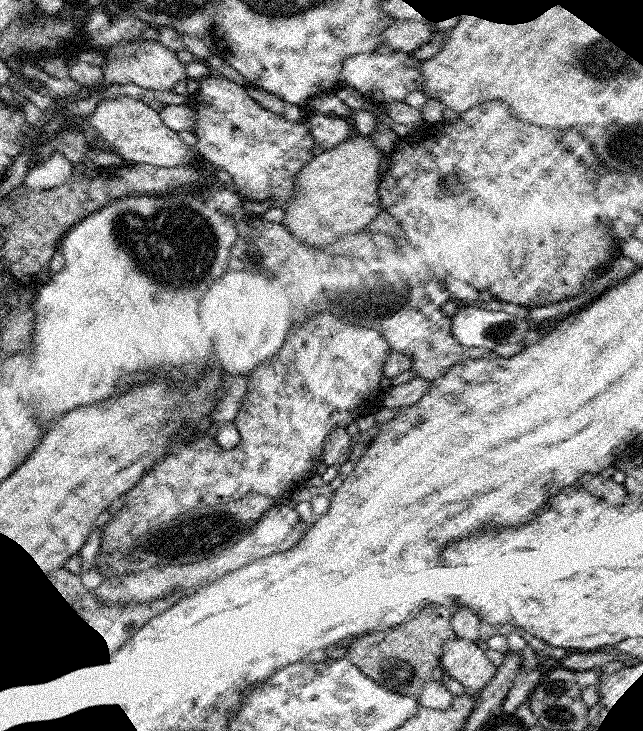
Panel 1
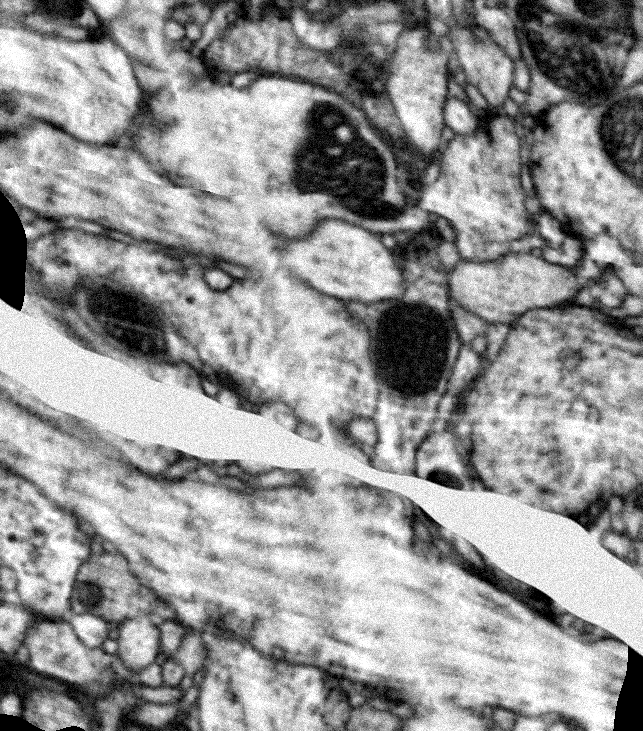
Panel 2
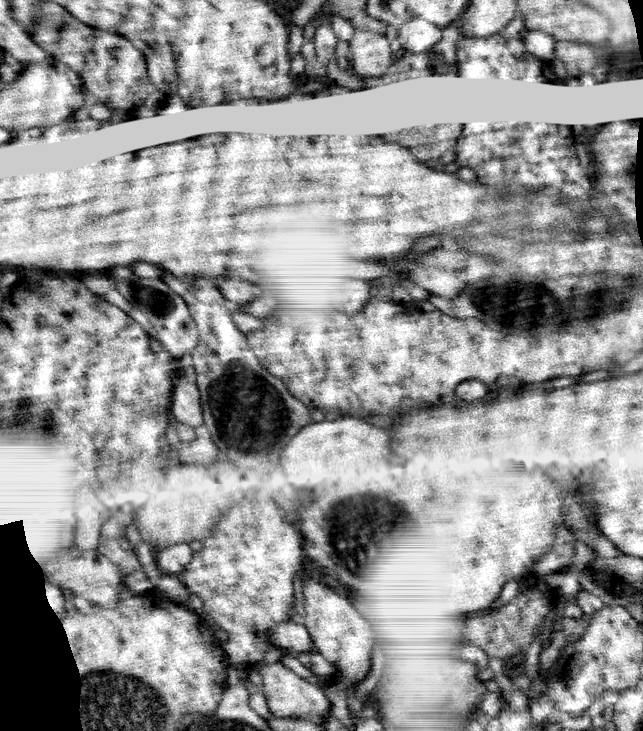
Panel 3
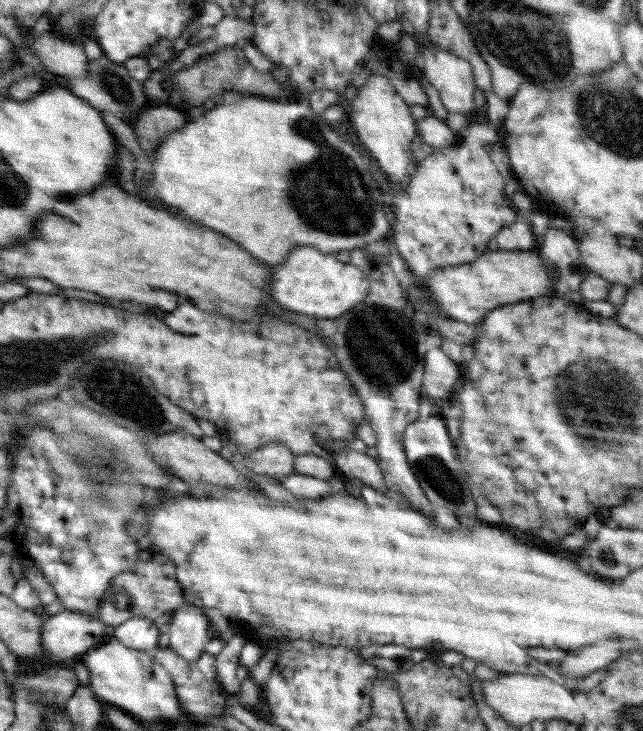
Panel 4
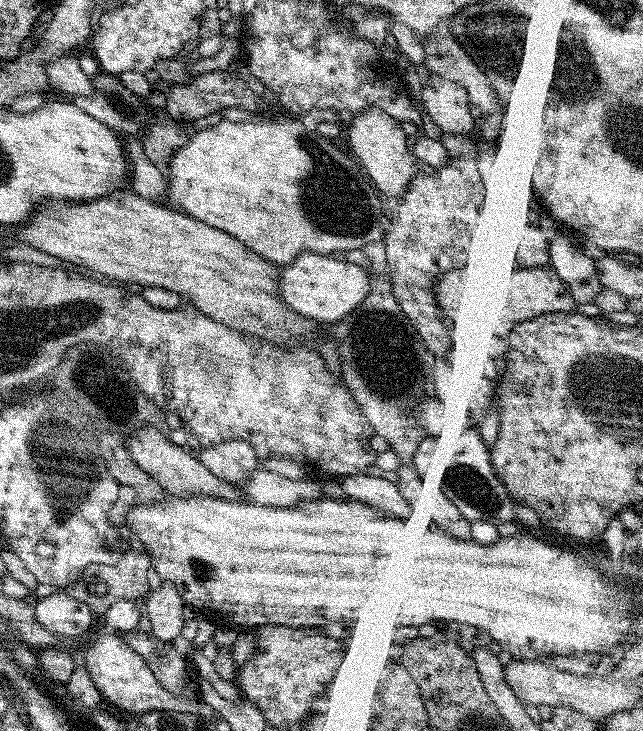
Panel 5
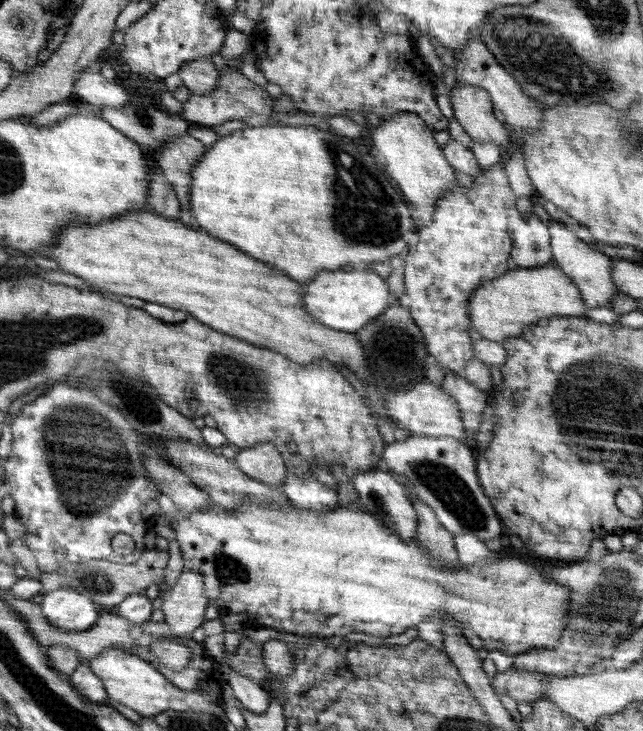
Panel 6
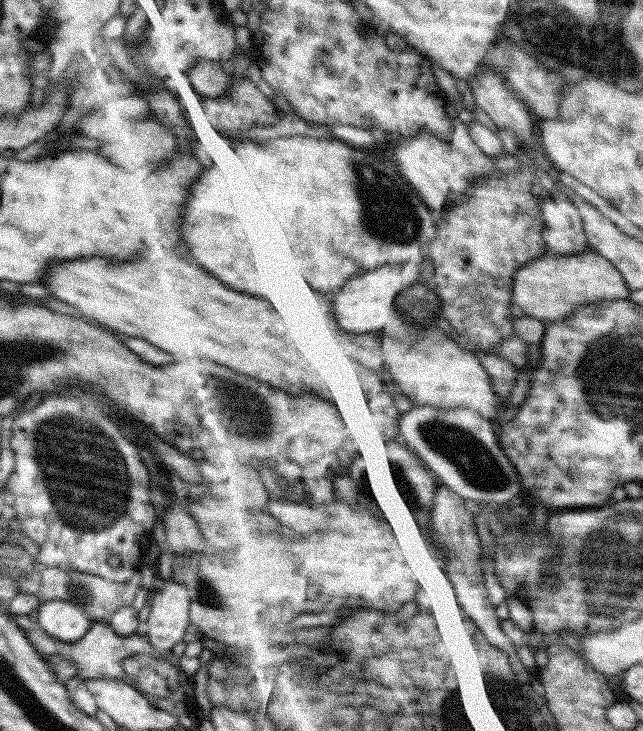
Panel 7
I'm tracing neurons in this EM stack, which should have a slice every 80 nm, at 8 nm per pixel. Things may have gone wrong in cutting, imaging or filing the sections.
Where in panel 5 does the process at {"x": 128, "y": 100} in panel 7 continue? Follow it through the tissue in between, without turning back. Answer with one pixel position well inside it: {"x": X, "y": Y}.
{"x": 64, "y": 73}

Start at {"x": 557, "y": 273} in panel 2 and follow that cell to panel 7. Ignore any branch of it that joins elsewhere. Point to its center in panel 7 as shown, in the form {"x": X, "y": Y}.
{"x": 548, "y": 291}

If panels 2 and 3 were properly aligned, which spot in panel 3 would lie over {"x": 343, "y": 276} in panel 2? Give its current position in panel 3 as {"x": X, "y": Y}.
{"x": 341, "y": 440}

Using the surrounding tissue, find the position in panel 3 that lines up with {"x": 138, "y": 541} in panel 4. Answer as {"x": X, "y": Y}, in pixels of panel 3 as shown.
{"x": 451, "y": 173}

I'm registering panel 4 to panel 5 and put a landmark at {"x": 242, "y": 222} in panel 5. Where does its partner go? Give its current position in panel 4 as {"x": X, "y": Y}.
{"x": 239, "y": 222}

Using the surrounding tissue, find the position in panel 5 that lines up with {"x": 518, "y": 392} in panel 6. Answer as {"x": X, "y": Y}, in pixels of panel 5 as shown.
{"x": 530, "y": 382}

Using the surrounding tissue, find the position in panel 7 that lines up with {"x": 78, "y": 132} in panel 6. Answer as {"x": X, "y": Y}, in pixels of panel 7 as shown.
{"x": 61, "y": 160}

